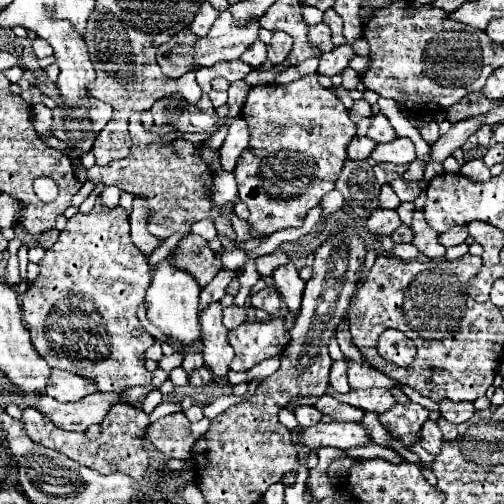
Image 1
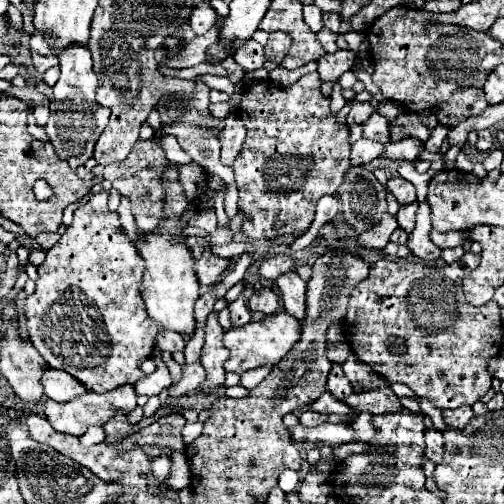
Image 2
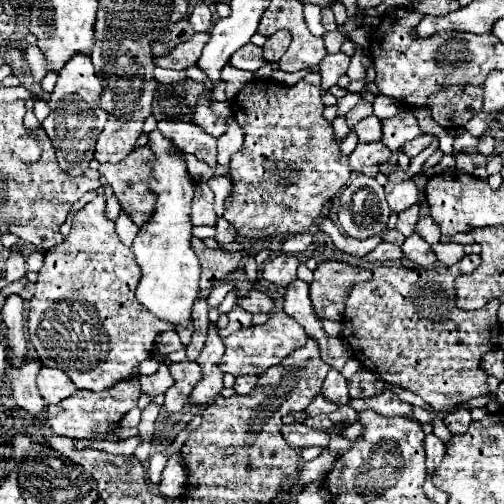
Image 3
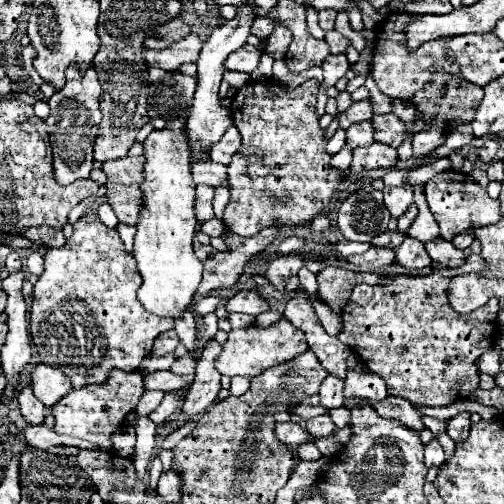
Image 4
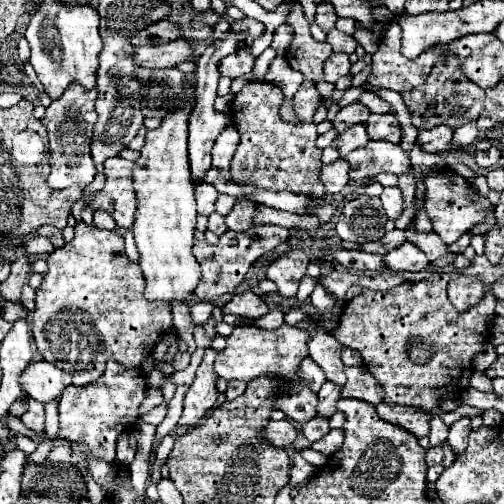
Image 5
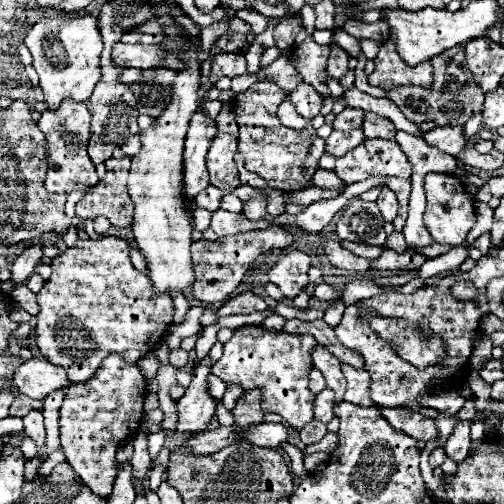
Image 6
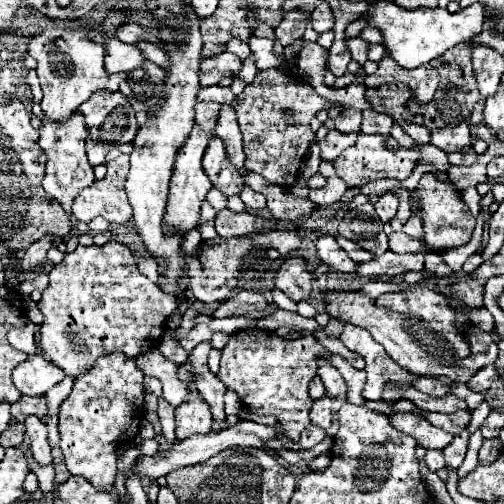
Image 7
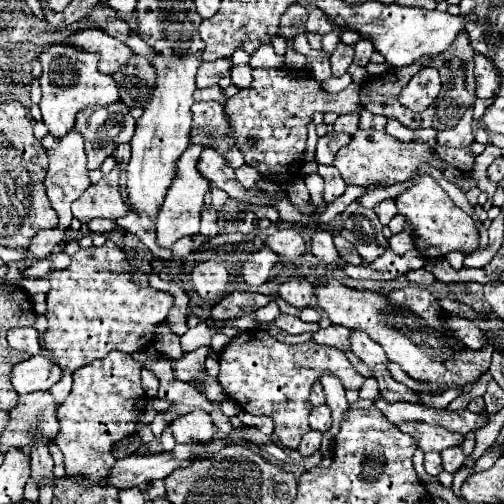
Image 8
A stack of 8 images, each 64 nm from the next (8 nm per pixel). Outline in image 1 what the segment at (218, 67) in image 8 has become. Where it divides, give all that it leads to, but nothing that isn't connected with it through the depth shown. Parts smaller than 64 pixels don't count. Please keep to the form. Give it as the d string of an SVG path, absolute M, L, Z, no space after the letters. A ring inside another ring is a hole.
M256 40L242 56L240 60L244 64L248 64L250 68L260 68L266 62L266 44L262 44L260 40Z

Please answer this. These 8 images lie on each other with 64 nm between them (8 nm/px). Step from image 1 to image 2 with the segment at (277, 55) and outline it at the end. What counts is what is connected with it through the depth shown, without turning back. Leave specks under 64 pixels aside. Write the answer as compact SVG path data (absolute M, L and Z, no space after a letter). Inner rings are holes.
M272 32L266 46L264 46L264 54L266 54L266 60L270 62L276 62L280 64L282 58L288 54L288 48L290 48L292 40L288 34L284 32Z

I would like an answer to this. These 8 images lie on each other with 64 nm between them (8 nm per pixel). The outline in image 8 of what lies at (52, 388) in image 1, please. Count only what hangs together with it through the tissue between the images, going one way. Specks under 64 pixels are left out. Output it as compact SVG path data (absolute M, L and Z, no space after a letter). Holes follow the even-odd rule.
M36 354L12 368L12 384L18 394L50 390L60 380L60 376L60 366L42 354Z

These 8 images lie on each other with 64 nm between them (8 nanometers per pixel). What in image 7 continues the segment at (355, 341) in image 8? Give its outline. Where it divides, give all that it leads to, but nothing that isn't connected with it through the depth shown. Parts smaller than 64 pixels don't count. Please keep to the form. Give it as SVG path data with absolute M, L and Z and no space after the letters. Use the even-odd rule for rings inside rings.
M346 324L340 340L344 342L344 346L350 352L356 352L366 360L364 370L368 374L368 380L362 390L362 396L366 400L382 400L380 394L382 394L384 384L388 384L388 382L398 384L398 386L410 386L410 382L414 378L418 378L418 376L410 374L406 368L398 366L386 354L386 350L370 336L370 332L364 328L356 328L352 324Z

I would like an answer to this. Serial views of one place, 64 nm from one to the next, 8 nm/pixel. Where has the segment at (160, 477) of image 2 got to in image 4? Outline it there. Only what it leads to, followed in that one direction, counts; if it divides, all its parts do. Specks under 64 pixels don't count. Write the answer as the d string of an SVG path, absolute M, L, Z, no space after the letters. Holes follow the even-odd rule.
M156 456L150 466L150 489L155 490L157 488L158 480L162 474L162 463L159 456Z

